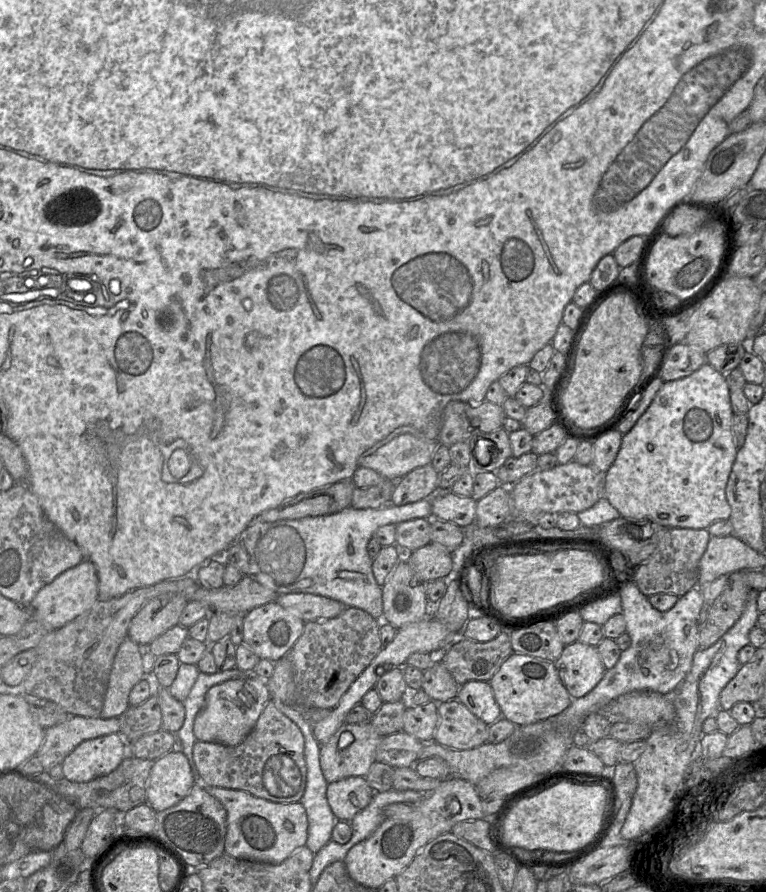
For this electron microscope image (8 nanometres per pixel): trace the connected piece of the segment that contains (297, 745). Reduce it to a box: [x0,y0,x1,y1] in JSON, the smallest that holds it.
[192,701,306,803]

